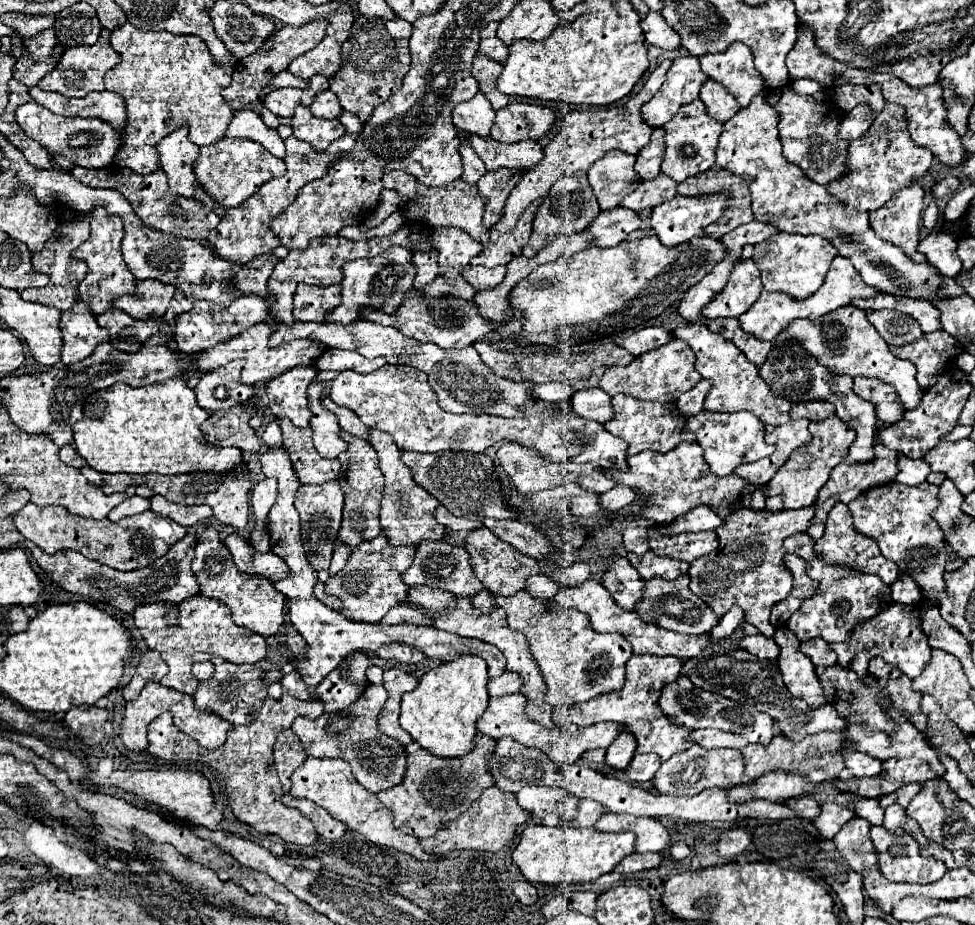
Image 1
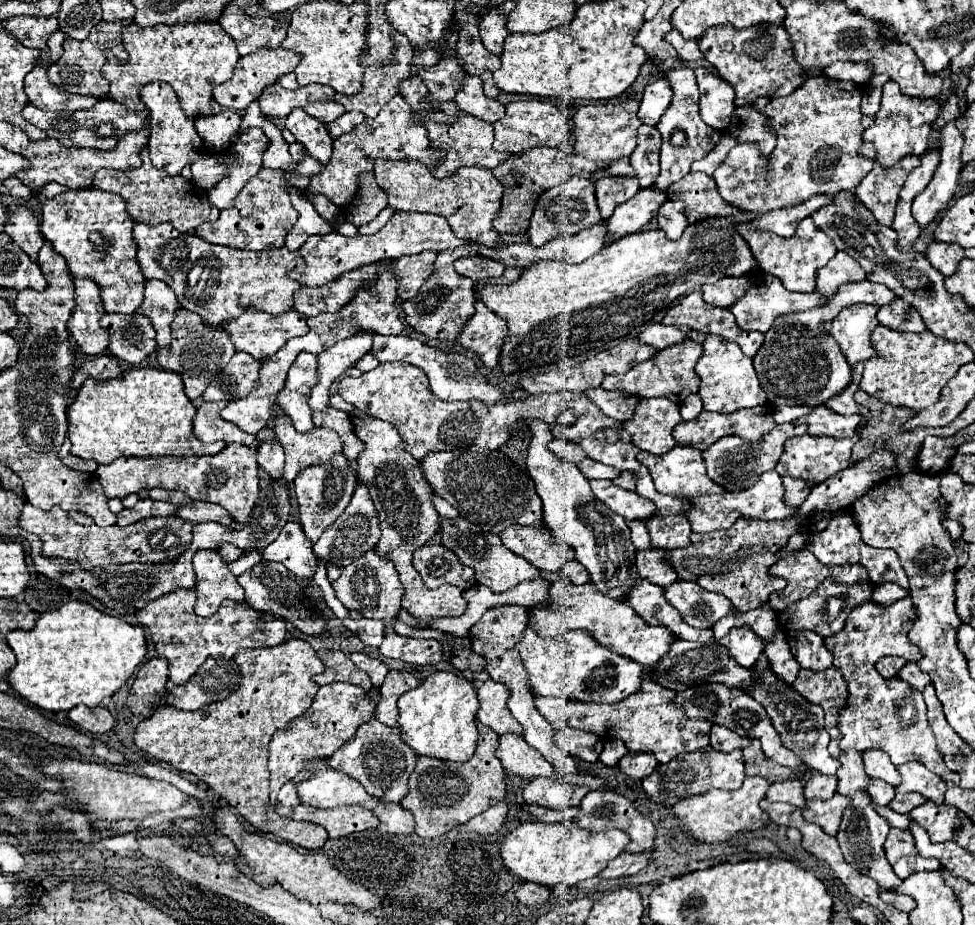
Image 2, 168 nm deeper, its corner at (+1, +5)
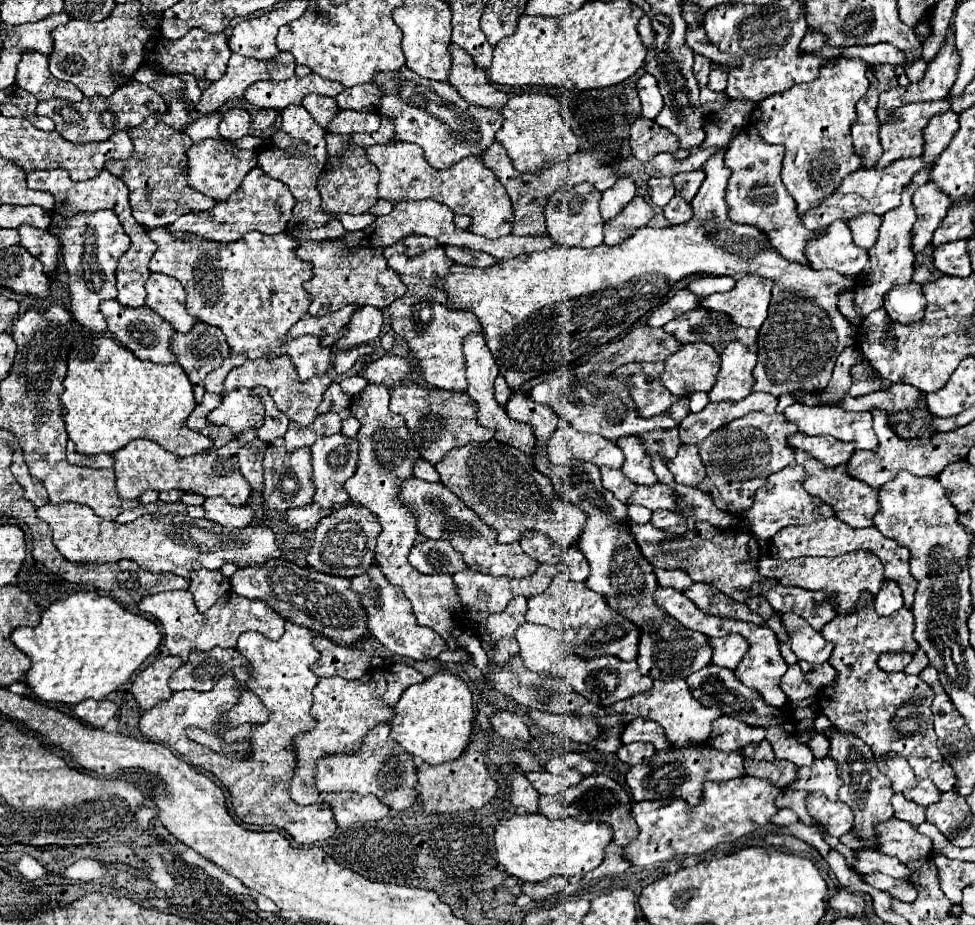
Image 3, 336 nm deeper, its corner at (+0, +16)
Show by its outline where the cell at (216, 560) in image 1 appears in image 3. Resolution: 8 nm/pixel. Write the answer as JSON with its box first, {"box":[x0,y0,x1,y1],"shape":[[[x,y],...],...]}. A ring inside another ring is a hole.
{"box":[189,570,231,614],"shape":[[[195,570],[189,580],[189,592],[195,596],[197,610],[203,614],[211,608],[223,594],[231,590],[229,578],[221,576],[217,570]]]}

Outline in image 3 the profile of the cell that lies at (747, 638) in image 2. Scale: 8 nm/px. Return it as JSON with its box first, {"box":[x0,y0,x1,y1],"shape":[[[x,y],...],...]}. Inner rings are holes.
{"box":[709,636,747,668],"shape":[[[723,636],[723,638],[709,638],[709,646],[713,648],[713,658],[711,664],[723,666],[723,668],[735,668],[739,660],[747,652],[747,640],[743,636]]]}

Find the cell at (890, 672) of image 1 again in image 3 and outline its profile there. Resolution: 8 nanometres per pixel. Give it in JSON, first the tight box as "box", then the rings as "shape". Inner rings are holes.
{"box":[877,652,913,672],"shape":[[[885,652],[879,656],[877,664],[885,672],[901,672],[911,662],[911,658],[913,658],[913,654],[909,654],[909,652]]]}

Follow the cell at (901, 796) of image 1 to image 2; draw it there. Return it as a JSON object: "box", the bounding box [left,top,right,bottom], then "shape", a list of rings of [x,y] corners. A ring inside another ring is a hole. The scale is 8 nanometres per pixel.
{"box":[888,793,926,813],"shape":[[[904,793],[904,795],[896,795],[888,803],[888,807],[898,811],[898,813],[910,813],[914,807],[918,807],[918,803],[924,803],[924,801],[926,799],[922,795],[918,795],[918,793]]]}

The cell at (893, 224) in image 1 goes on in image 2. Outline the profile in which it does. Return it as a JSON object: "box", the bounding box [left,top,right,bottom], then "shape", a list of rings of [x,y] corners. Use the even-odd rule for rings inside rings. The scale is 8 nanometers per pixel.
{"box":[856,157,920,227],"shape":[[[904,157],[894,167],[882,171],[872,169],[856,187],[856,197],[874,213],[880,225],[890,227],[894,221],[894,209],[900,201],[900,189],[906,177],[920,165],[920,157]]]}

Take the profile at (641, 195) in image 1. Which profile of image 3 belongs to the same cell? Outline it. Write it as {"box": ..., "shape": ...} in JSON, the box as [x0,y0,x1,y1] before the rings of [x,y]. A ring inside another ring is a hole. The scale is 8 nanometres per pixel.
{"box":[603,196,653,246],"shape":[[[635,196],[617,216],[617,220],[609,220],[603,230],[605,230],[605,244],[607,246],[617,246],[629,236],[635,234],[637,228],[647,226],[647,222],[653,218],[653,208],[645,198]]]}

